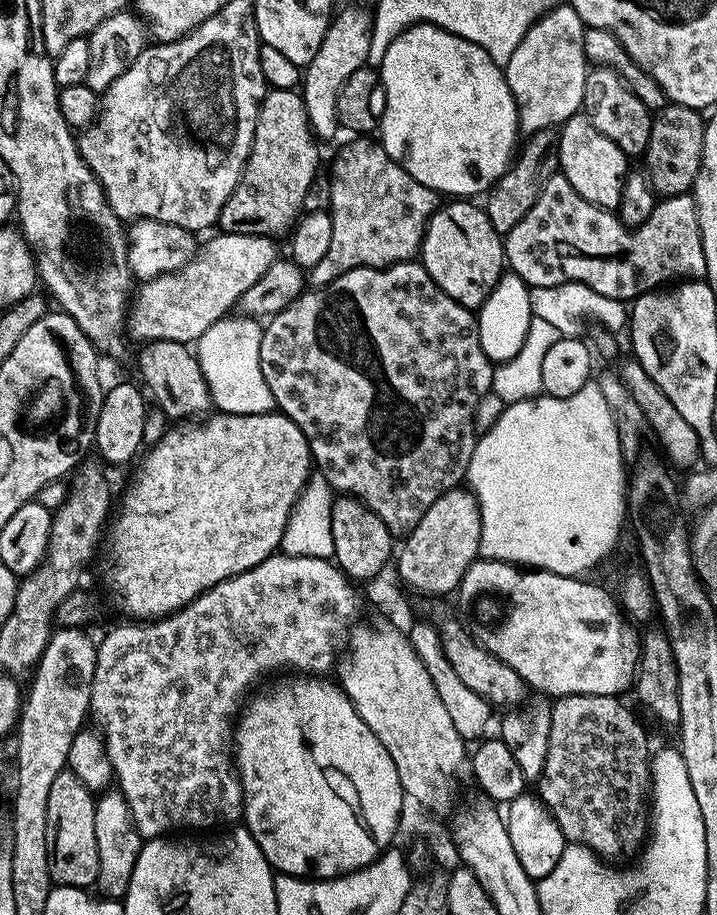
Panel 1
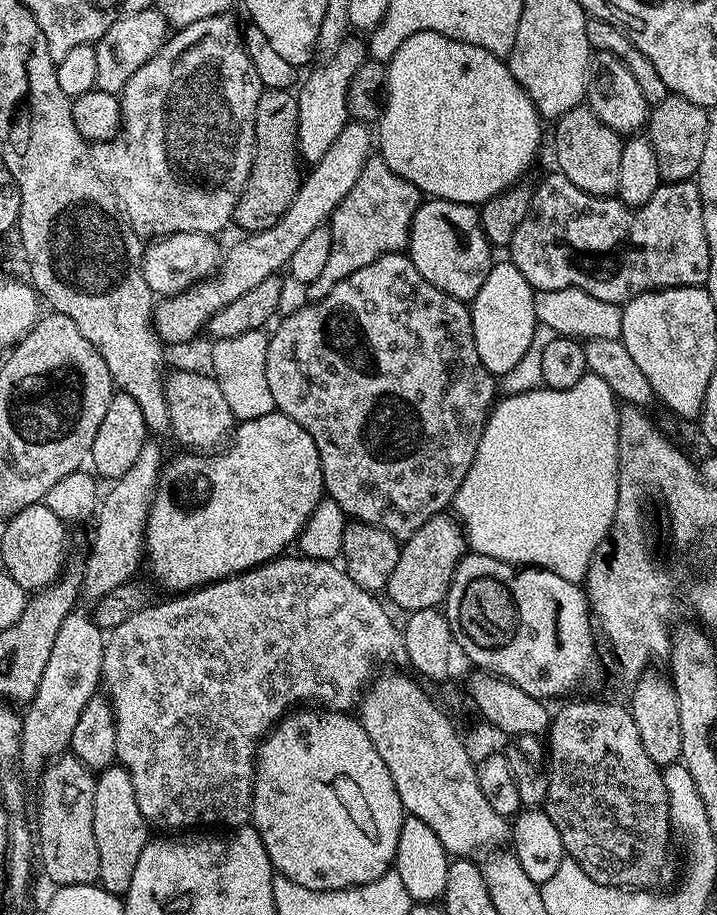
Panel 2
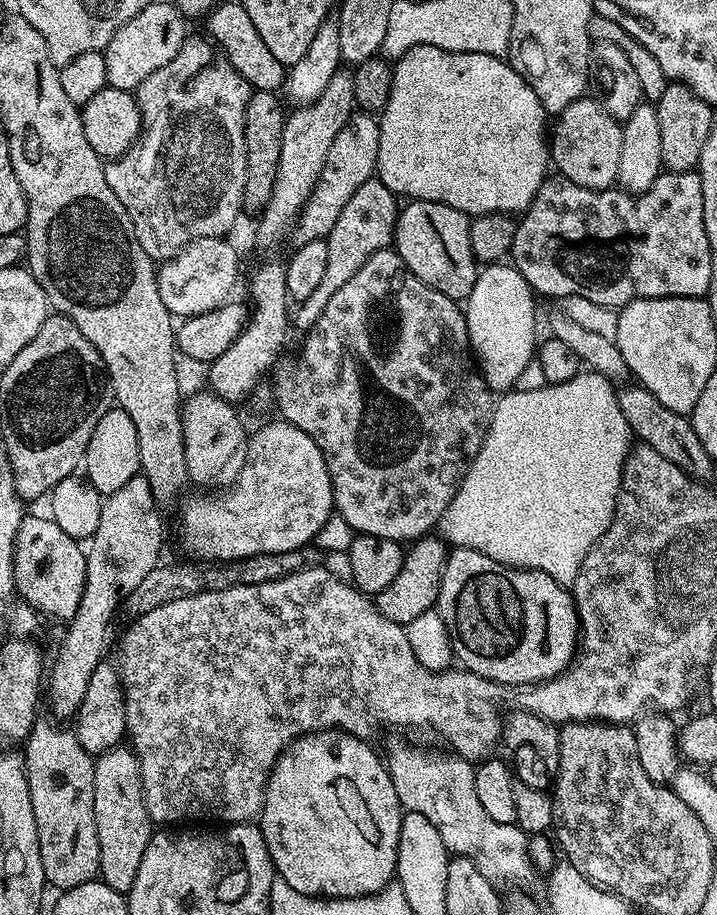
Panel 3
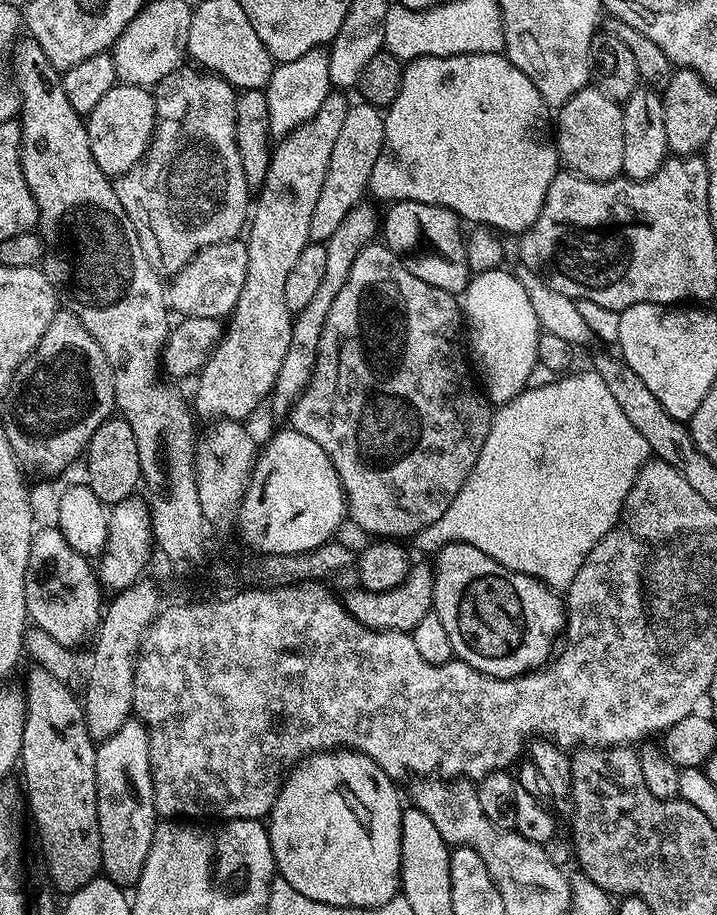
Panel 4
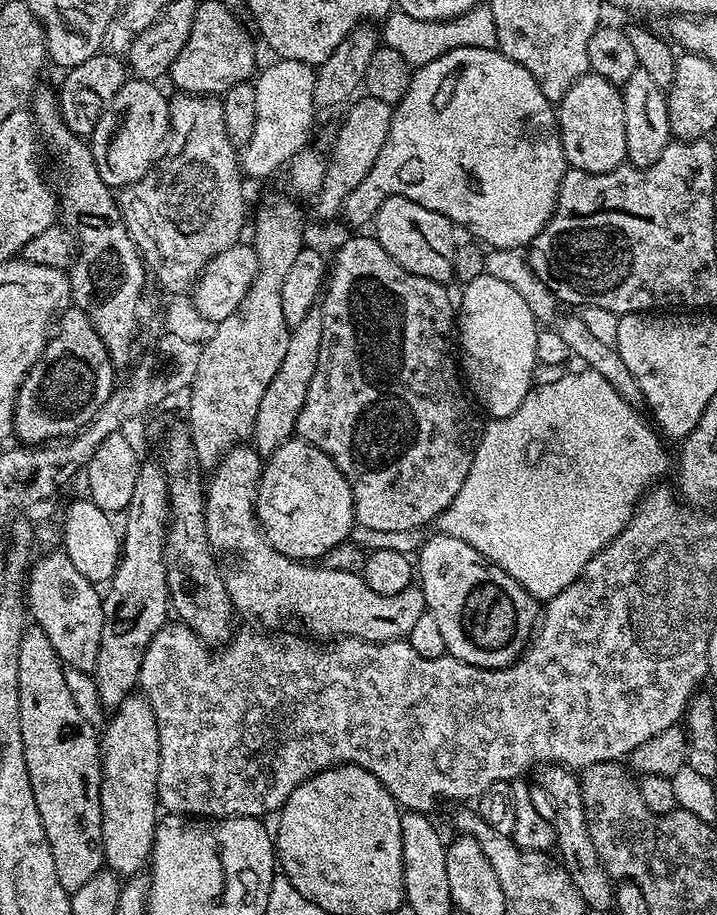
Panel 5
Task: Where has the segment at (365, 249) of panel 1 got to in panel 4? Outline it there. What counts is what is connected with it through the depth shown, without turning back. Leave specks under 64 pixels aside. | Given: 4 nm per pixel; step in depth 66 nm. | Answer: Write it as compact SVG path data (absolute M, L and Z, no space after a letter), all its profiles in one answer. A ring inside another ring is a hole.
M361 202L350 210L350 214L346 214L342 226L338 226L338 230L334 230L334 234L330 234L330 238L324 244L326 274L310 303L302 311L295 313L290 334L290 347L286 350L286 358L282 358L282 367L278 370L278 378L270 393L270 405L272 404L274 415L287 417L295 406L297 398L304 393L316 365L318 342L326 326L326 314L330 314L330 306L334 298L338 298L338 290L342 290L352 269L354 258L358 258L361 250L377 239L381 228L381 213L379 211L376 213L368 202Z

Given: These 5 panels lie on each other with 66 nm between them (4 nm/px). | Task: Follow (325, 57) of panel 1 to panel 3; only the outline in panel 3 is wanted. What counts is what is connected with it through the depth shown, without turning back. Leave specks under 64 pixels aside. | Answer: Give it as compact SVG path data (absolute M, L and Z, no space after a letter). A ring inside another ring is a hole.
M341 70L334 74L334 78L330 78L330 82L326 82L326 90L322 90L322 94L318 94L314 102L293 107L287 113L274 190L270 194L270 202L259 213L260 225L256 228L258 247L276 248L283 240L289 239L300 211L306 206L318 182L318 174L322 174L322 166L326 166L326 154L330 154L330 146L334 138L338 138L338 130L346 126L355 108L352 72Z

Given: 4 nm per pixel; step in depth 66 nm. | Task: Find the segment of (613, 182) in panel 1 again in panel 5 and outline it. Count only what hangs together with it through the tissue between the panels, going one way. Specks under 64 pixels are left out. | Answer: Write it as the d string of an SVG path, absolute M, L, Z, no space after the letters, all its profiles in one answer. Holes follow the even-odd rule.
M589 71L588 75L578 78L558 101L558 127L568 168L606 174L627 161L624 97L617 85L596 72Z

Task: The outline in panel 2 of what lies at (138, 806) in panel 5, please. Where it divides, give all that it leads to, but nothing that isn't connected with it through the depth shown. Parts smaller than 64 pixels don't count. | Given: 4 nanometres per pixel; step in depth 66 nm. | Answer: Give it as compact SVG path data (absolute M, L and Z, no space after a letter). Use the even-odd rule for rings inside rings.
M113 766L96 776L94 790L94 842L98 842L98 884L110 894L125 897L134 879L138 858L150 839L150 825L138 810L138 798L134 798L134 782L126 769Z

